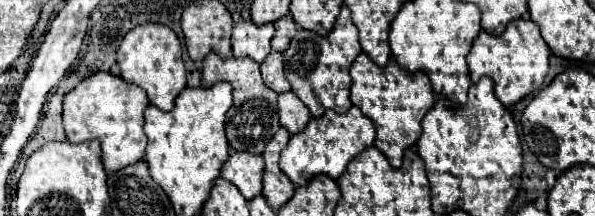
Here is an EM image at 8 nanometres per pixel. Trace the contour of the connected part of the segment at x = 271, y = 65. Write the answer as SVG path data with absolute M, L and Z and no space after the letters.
M271 51L271 55L267 55L267 59L263 59L261 75L263 75L265 85L277 93L291 89L289 81L283 75L283 55L279 51Z

